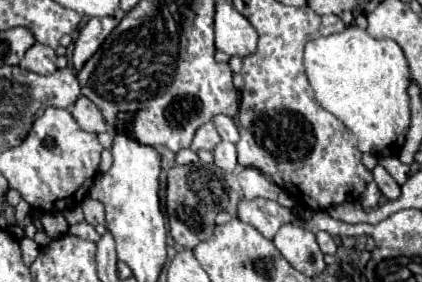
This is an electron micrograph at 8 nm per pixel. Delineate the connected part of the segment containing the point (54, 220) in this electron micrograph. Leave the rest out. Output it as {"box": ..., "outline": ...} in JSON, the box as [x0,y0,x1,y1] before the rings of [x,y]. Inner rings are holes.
{"box":[42,212,68,238],"outline":[[[60,212],[44,214],[42,216],[42,226],[44,226],[44,232],[50,238],[60,238],[60,236],[64,236],[68,232],[68,222],[66,222],[66,218]]]}

